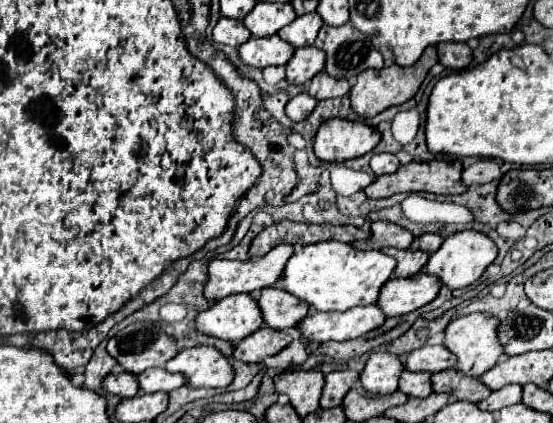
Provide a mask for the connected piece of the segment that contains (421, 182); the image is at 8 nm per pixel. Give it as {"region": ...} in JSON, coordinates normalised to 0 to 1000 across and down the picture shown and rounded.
{"region":[[[799,374],[799,378],[778,378],[778,383],[741,383],[734,392],[723,392],[720,407],[680,421],[658,454],[665,468],[702,468],[720,454],[781,454],[781,459],[835,459],[843,454],[843,440],[832,426],[835,411],[835,383],[825,374]]]}

